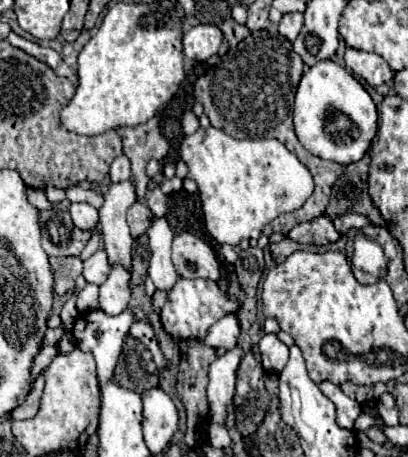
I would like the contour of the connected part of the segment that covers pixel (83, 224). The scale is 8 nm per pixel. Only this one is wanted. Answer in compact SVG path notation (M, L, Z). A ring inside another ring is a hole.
M72 203L70 215L78 229L92 229L98 223L98 211L88 203Z

